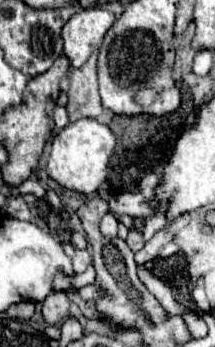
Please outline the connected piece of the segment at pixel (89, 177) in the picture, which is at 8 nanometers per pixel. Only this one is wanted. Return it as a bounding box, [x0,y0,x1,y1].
[48,118,116,194]

